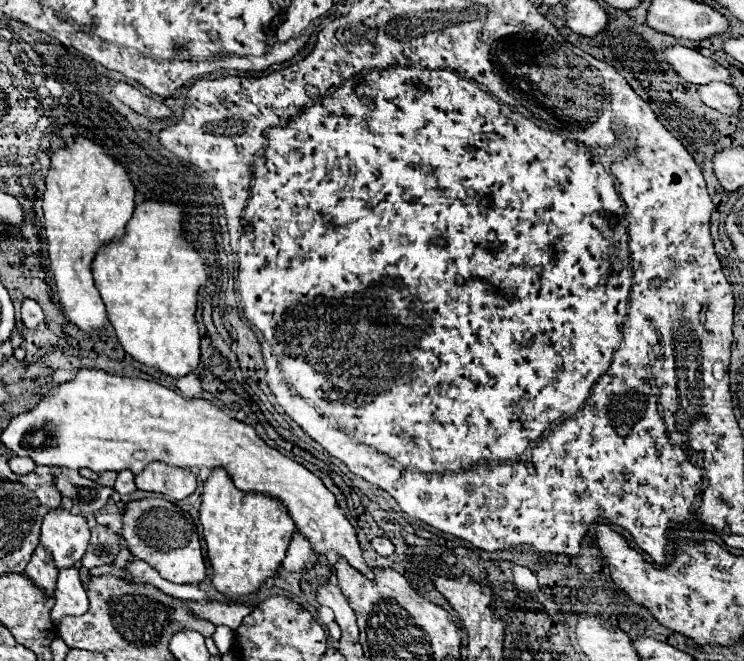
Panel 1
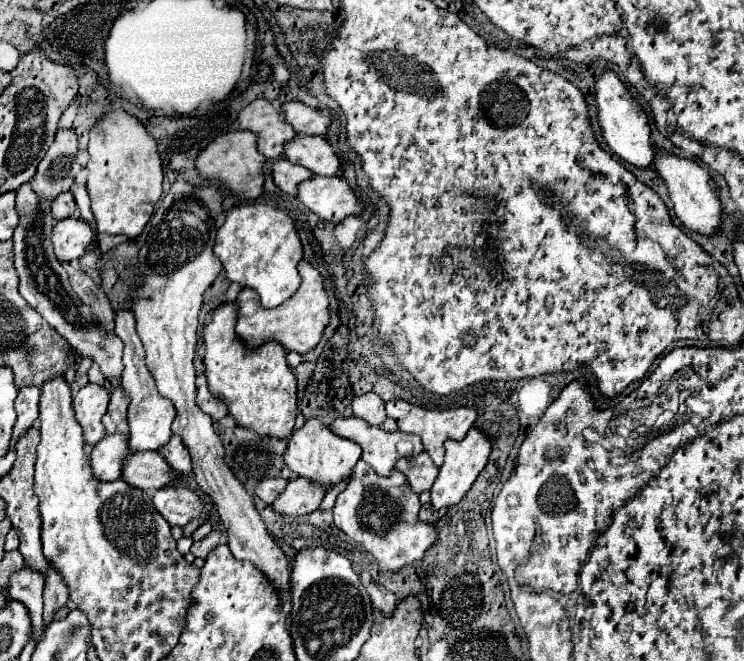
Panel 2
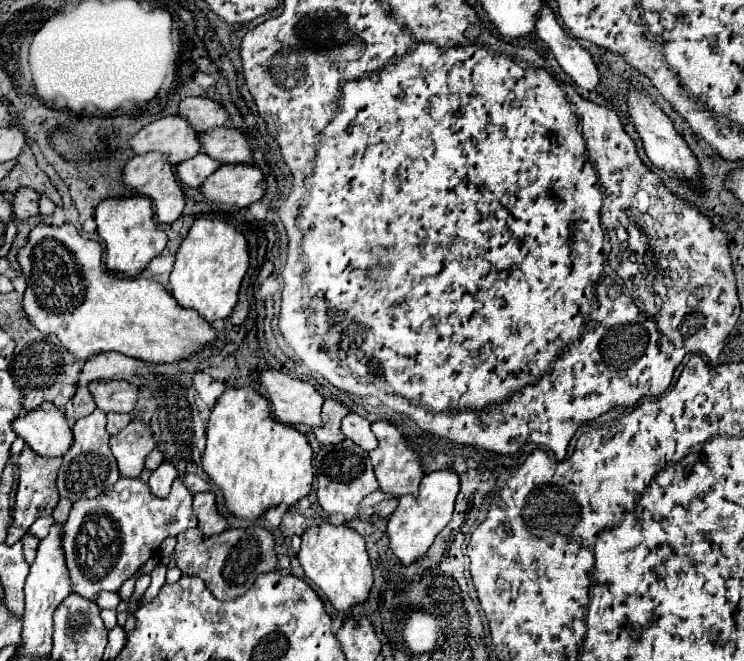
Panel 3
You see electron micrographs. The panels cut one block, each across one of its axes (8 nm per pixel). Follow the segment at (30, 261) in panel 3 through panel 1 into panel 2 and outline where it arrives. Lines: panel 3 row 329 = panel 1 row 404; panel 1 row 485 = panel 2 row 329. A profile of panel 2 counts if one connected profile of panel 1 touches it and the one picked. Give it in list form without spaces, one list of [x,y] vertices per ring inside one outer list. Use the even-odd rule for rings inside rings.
[[[302,260],[298,264],[298,274],[302,278],[302,284],[296,290],[296,294],[292,298],[288,298],[284,304],[280,304],[276,308],[270,308],[270,310],[260,308],[260,304],[256,304],[256,294],[254,292],[248,292],[248,288],[240,290],[240,294],[234,302],[236,304],[236,314],[238,314],[236,334],[240,336],[240,340],[248,348],[256,350],[266,342],[278,342],[288,352],[294,350],[298,354],[304,354],[318,344],[318,340],[322,338],[322,332],[328,324],[328,296],[322,288],[322,276],[308,262]]]

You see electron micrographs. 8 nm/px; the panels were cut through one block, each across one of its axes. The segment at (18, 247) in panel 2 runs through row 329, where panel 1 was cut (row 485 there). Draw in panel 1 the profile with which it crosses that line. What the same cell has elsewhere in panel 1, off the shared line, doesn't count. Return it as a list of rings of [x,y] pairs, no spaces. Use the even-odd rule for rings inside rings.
[[[62,468],[62,472],[54,478],[54,486],[60,490],[62,496],[72,498],[74,506],[82,514],[100,510],[114,492],[114,488],[100,486],[88,478],[82,478],[76,470],[70,470],[70,468]]]

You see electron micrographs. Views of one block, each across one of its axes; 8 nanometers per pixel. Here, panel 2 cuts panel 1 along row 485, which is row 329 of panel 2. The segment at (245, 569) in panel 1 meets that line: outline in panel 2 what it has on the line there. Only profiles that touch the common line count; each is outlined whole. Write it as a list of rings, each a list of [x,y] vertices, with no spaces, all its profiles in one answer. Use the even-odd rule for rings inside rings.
[[[232,304],[222,306],[212,314],[212,322],[204,328],[204,374],[208,388],[216,398],[228,406],[228,414],[238,426],[256,432],[258,436],[270,436],[286,440],[294,432],[296,418],[296,378],[286,362],[286,350],[280,344],[264,344],[258,350],[248,350],[234,332],[236,308]]]

